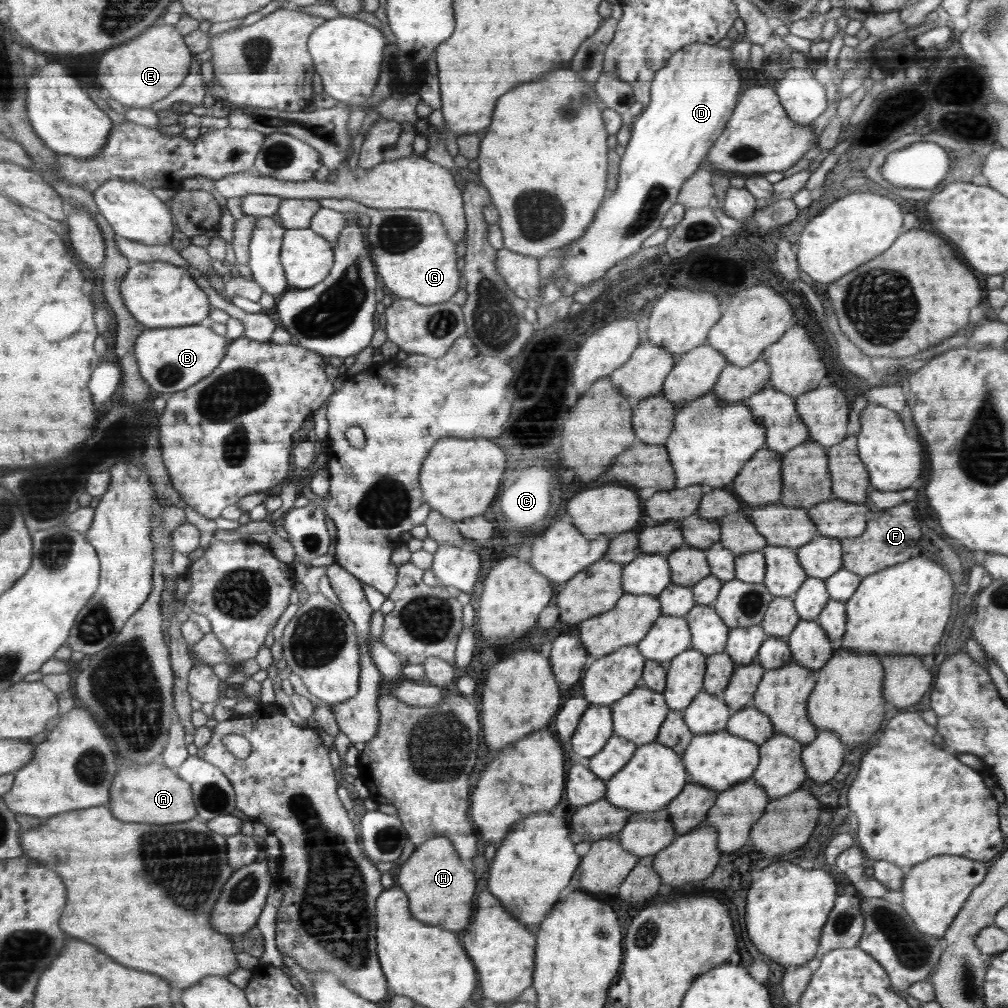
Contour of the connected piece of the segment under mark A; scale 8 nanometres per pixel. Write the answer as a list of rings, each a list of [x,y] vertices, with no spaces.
[[[156,760],[145,765],[124,764],[124,768],[116,775],[116,784],[112,784],[110,803],[106,804],[118,820],[131,823],[170,824],[183,823],[198,816],[191,784],[184,781],[173,769]]]

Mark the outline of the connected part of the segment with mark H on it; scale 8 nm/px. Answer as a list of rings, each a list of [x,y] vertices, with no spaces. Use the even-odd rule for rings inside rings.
[[[431,838],[426,844],[420,844],[400,868],[398,886],[412,896],[412,916],[416,916],[416,920],[448,930],[460,930],[470,924],[470,916],[474,914],[476,880],[474,874],[460,862],[448,838]]]

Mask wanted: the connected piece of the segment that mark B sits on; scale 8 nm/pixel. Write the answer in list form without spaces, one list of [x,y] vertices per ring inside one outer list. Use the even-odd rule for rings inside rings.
[[[189,324],[182,328],[158,328],[144,330],[137,338],[134,349],[139,373],[158,394],[169,396],[186,391],[202,379],[206,379],[227,354],[228,338],[222,338],[210,330],[210,326]]]

